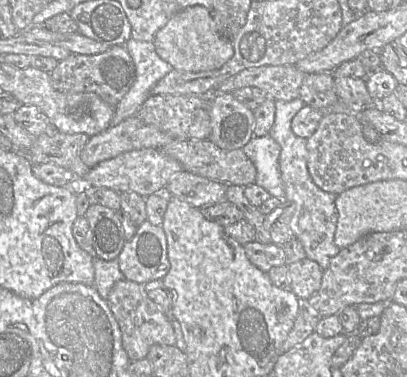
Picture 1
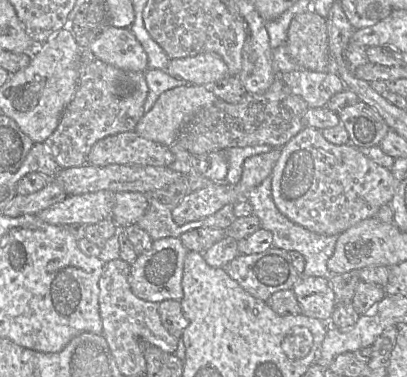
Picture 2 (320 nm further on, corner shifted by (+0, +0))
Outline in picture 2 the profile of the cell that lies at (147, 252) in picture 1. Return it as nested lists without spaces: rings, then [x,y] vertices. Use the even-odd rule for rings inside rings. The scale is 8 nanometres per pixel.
[[[166,237],[153,241],[152,248],[139,254],[130,267],[129,285],[135,296],[154,303],[164,300],[181,301],[183,266],[188,252],[179,237]]]

